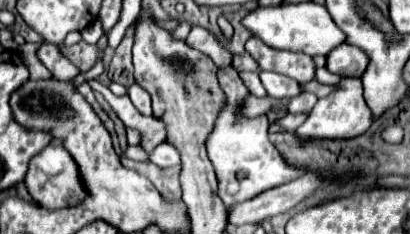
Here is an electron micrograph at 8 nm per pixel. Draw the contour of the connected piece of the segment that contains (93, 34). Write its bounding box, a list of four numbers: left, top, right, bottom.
[80,20,104,45]

